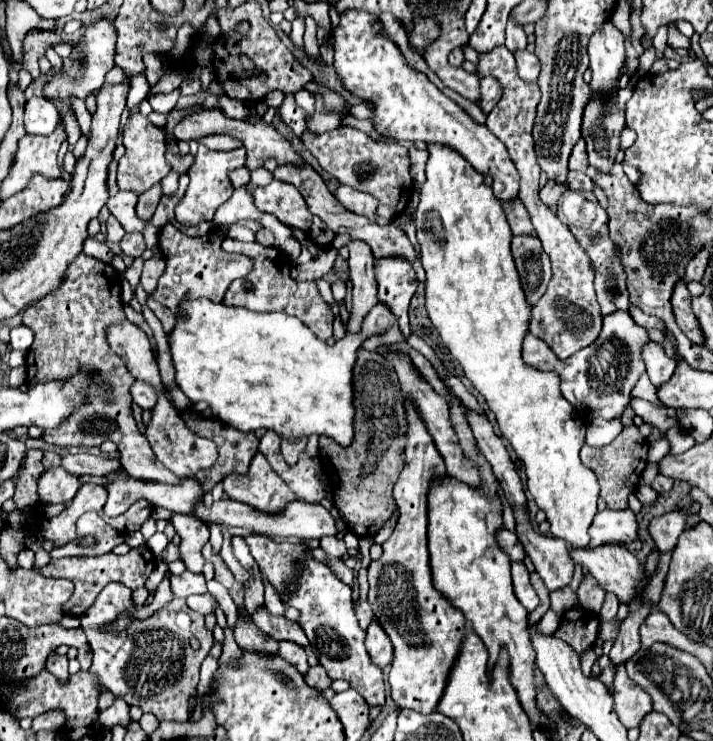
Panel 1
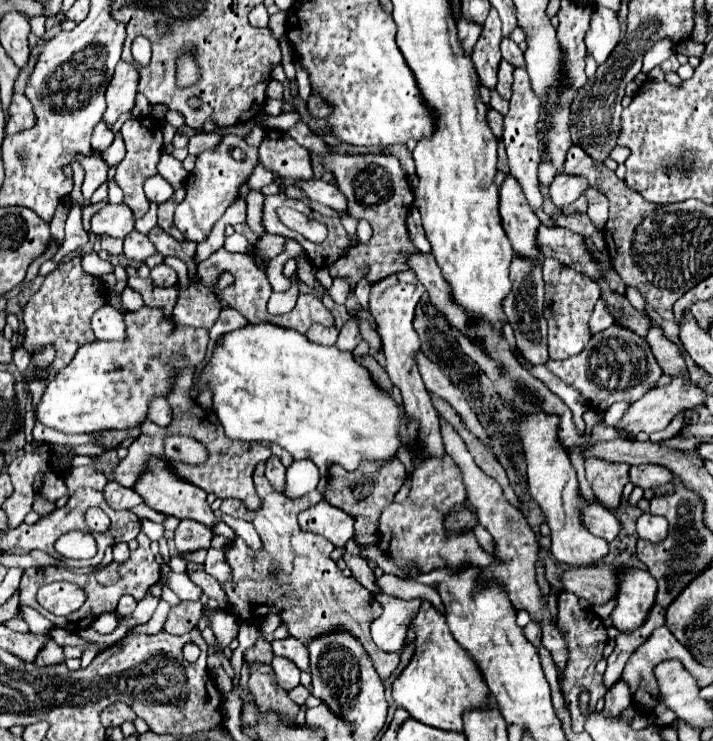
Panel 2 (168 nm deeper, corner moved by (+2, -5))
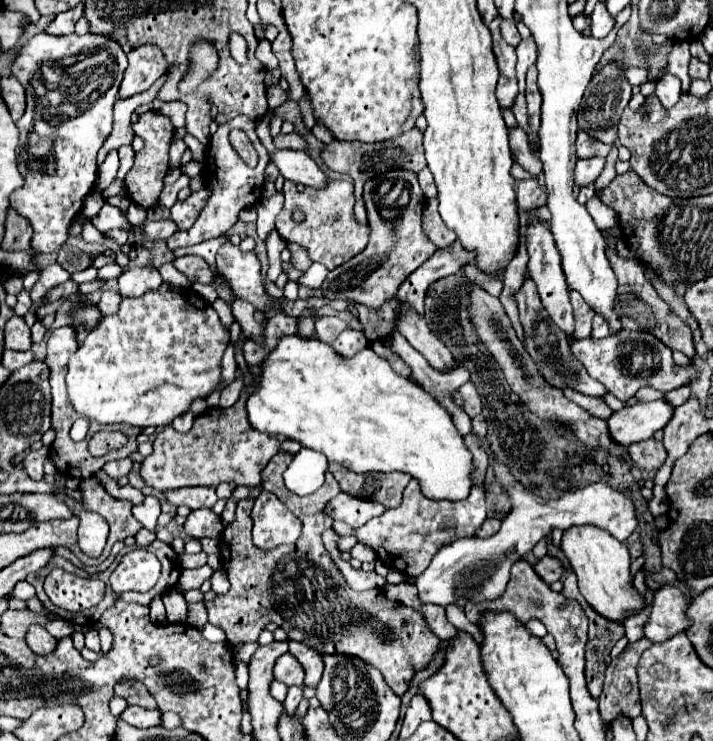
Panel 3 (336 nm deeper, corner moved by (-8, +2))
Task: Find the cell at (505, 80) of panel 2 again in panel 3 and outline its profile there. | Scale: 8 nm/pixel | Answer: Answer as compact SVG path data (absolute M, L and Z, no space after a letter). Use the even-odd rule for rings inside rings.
M530 35L528 39L522 39L520 45L516 47L516 53L518 53L518 65L516 65L516 73L518 73L518 83L520 83L520 91L526 89L526 71L530 65L536 63L536 57L538 57L538 49L536 49L536 41L534 37Z

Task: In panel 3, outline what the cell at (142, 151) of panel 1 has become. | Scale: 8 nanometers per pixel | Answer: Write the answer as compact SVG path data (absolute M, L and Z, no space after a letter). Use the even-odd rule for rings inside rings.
M148 111L148 113L140 115L140 119L134 123L134 133L144 139L144 149L140 153L136 153L134 165L126 175L126 193L134 203L142 205L144 209L150 209L158 203L158 195L164 187L164 175L170 169L168 149L170 149L172 137L174 137L174 127L166 115L160 115L156 111Z

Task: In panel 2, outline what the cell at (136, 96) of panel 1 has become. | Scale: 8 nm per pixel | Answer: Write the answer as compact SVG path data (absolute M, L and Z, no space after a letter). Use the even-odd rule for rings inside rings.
M118 132L115 134L112 146L110 146L108 150L104 150L104 158L106 158L106 164L108 164L108 166L114 166L114 164L118 164L120 160L123 160L125 153L125 145L121 133Z

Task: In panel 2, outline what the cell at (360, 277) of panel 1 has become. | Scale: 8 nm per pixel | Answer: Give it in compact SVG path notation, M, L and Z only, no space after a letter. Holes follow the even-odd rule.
M352 314L352 316L346 320L344 328L340 330L336 346L338 346L340 350L354 350L360 342L362 342L362 334L360 334L360 328L358 328L358 316Z

